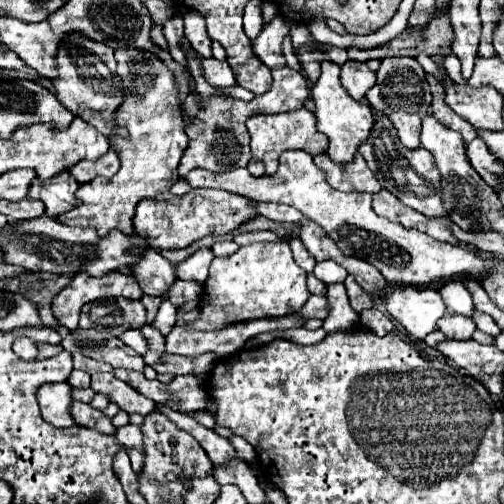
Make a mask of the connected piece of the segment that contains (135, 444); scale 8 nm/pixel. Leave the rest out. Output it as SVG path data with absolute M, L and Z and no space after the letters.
M125 425L125 427L117 429L115 439L117 439L121 445L125 445L125 447L131 447L131 449L143 451L143 435L141 435L141 427Z

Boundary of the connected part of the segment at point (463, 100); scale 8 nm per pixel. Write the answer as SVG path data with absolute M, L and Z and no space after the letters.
M449 83L445 87L445 101L449 107L467 119L475 129L501 131L501 103L503 95L493 87L469 87L467 83Z

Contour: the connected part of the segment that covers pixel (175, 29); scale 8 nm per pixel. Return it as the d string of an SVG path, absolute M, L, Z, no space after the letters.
M174 15L164 25L163 33L168 42L169 52L173 59L181 65L188 67L186 55L178 46L179 39L184 36L183 18L178 15Z

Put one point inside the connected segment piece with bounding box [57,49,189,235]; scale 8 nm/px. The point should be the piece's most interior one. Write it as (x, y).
(149, 155)

